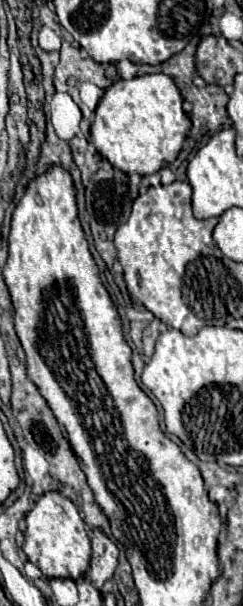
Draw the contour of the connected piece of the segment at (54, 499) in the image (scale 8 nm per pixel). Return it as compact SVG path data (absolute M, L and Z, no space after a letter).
M44 492L34 508L26 514L26 530L22 550L30 562L34 562L46 578L72 578L78 580L86 574L90 566L90 538L80 518L78 508L72 500L64 498L60 492Z

